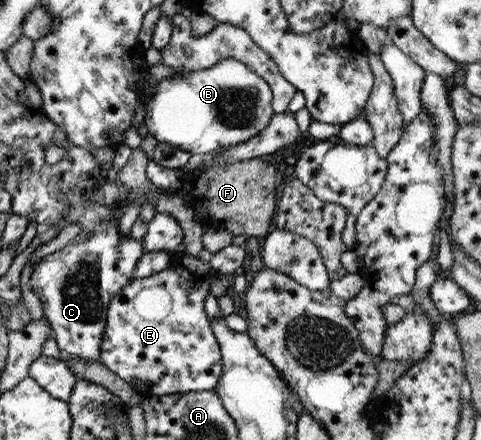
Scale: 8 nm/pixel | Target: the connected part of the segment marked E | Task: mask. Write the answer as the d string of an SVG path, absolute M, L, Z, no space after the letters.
M180 252L178 257L176 257L168 267L162 269L162 271L158 271L144 278L132 278L118 293L113 295L107 306L106 323L102 340L100 340L99 362L106 367L106 369L112 371L116 377L130 383L142 396L161 396L164 394L181 394L187 391L212 390L218 378L220 378L220 374L222 374L222 361L218 342L214 338L212 328L210 328L210 321L204 312L204 301L206 300L206 295L209 293L208 289L210 289L210 283L212 283L212 279L214 279L215 273L216 271L206 265L198 256Z

